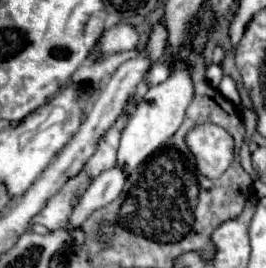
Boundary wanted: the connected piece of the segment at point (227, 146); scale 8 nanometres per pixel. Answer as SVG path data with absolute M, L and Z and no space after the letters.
M218 124L194 126L184 142L196 158L198 172L206 178L220 178L234 160L234 138Z

